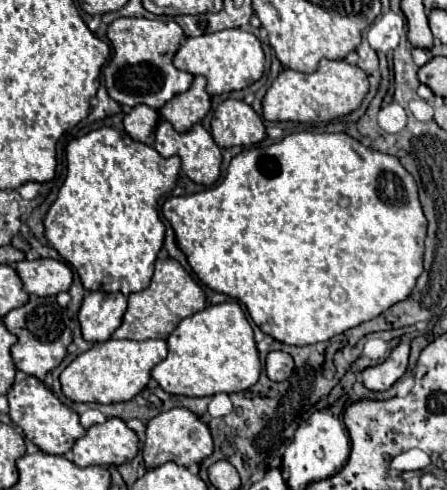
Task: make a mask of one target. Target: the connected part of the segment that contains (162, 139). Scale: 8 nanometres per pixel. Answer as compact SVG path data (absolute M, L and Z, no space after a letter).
M161 121L157 125L155 131L155 143L153 147L163 155L163 157L173 157L179 155L181 157L181 169L185 171L185 175L189 179L193 179L199 185L213 185L219 175L221 175L221 149L219 145L213 141L211 133L203 129L203 125L195 125L193 129L185 131L185 133L177 133L173 129L173 125L169 121Z

